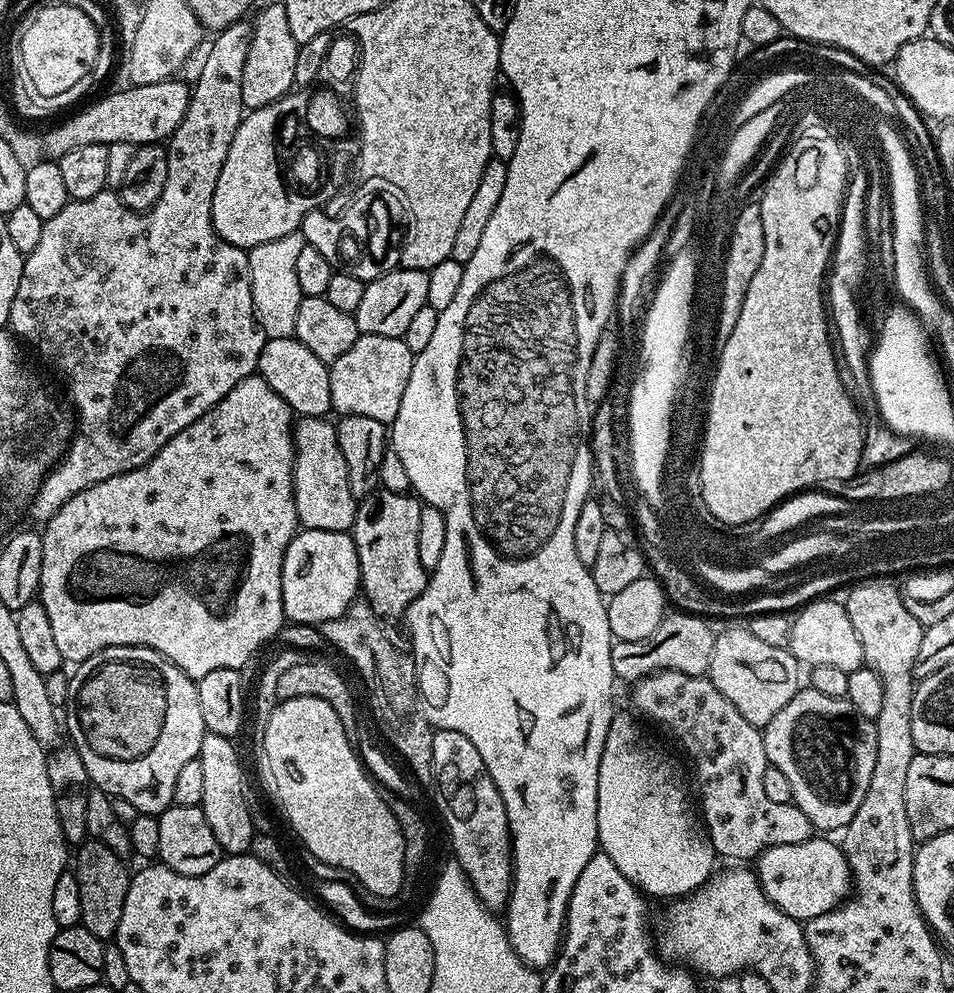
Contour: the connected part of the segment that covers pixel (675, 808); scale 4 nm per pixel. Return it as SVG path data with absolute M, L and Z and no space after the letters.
M617 711L610 722L610 730L606 734L606 742L602 746L602 758L598 762L598 848L610 858L610 862L614 862L614 866L618 866L618 870L622 870L622 874L626 874L626 878L630 878L630 882L636 888L644 893L645 897L652 896L668 896L667 898L679 898L688 896L692 892L697 892L701 886L707 884L717 871L718 857L712 839L708 833L707 827L702 819L701 813L698 811L697 805L694 803L694 796L688 793L688 784L684 781L684 776L680 773L680 768L676 765L676 760L672 756L667 756L650 737L644 733L645 725L631 711Z

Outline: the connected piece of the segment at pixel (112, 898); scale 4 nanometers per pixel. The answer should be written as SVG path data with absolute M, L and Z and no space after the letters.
M91 838L79 845L74 852L74 871L78 878L78 891L82 894L82 914L80 923L94 938L108 942L118 930L122 918L122 905L126 902L126 890L130 879L130 868L110 846Z

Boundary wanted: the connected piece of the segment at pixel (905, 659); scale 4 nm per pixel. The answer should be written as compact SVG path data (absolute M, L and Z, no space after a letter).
M888 578L861 579L847 589L848 600L843 601L843 606L846 614L850 614L858 642L862 642L865 665L872 668L882 680L913 678L925 625L920 624L910 610L906 610L899 587L891 582Z

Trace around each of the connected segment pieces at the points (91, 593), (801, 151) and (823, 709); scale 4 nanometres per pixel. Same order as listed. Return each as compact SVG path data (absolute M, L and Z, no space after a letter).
M260 375L247 376L238 382L238 386L234 386L234 390L230 390L230 394L226 394L226 398L222 398L222 402L218 402L206 414L202 414L202 418L190 422L190 426L186 426L186 430L174 434L174 438L170 438L170 442L166 442L166 446L162 446L162 450L158 450L158 454L154 454L154 458L150 458L150 462L146 462L126 474L118 474L114 478L106 478L106 482L98 482L94 486L74 494L74 498L70 498L70 502L66 502L62 506L62 510L58 510L46 521L40 538L42 542L42 574L40 575L38 603L44 607L47 616L50 618L50 626L58 645L58 651L61 652L65 662L69 665L72 664L72 666L80 666L85 662L91 661L94 654L98 654L107 648L113 648L114 646L138 646L139 648L149 648L158 654L162 654L165 660L170 661L174 666L178 666L178 670L182 670L189 678L198 682L202 678L206 678L206 674L211 674L214 670L226 670L227 668L243 669L243 664L267 640L272 640L279 634L280 627L285 627L286 624L284 607L282 606L282 562L286 554L286 546L290 546L290 542L296 537L298 531L296 507L294 506L294 490L292 489L292 471L294 470L294 458L296 457L296 448L292 445L293 427L294 413L292 407L282 398L278 398L278 394L274 394L274 390L270 390L270 386Z
M805 134L798 150L792 152L786 162L777 165L763 185L764 197L759 197L758 200L764 231L762 262L758 262L758 270L754 270L754 278L750 278L750 286L738 314L736 332L728 339L728 353L722 356L720 388L714 390L714 398L711 399L712 452L704 454L704 497L712 500L712 511L730 512L730 520L744 520L744 512L760 514L760 504L771 506L779 499L787 501L788 496L793 497L797 492L805 490L812 481L825 483L829 477L849 477L854 470L860 468L863 450L858 423L860 416L857 412L852 412L852 404L848 404L848 400L844 400L844 392L840 392L840 380L836 380L836 368L832 368L832 352L828 352L828 336L824 336L824 316L820 316L820 279L828 273L828 265L832 261L831 247L836 240L834 230L840 222L839 211L846 187L848 170L842 150L831 142L825 142L818 134Z
M804 686L794 698L790 698L790 702L786 702L786 706L782 706L782 710L778 710L778 714L774 714L774 718L770 718L762 731L769 765L782 770L783 776L789 780L792 803L810 818L813 829L832 834L835 828L847 828L850 818L858 814L866 790L870 790L874 760L878 758L876 721L860 714L847 698L830 698L830 694L818 694L818 690Z

